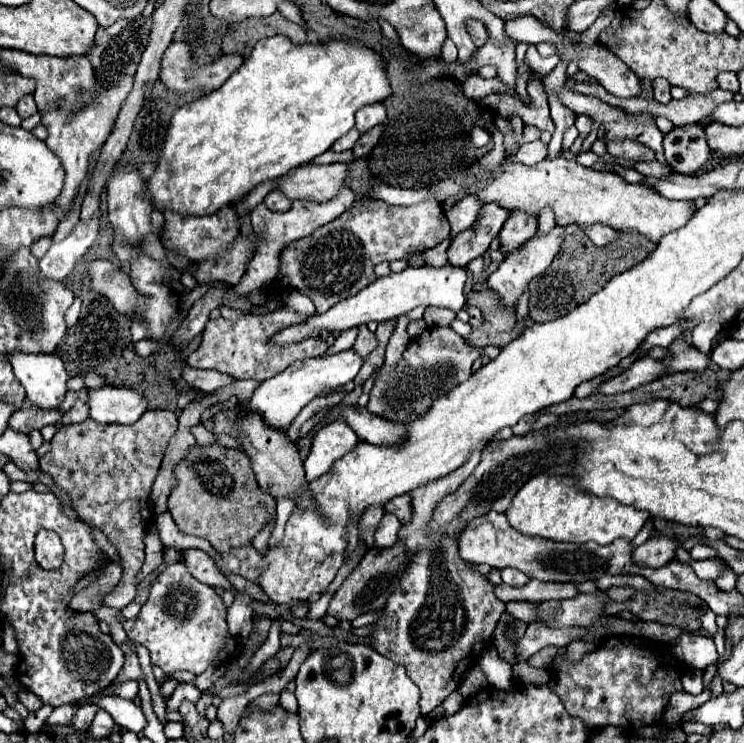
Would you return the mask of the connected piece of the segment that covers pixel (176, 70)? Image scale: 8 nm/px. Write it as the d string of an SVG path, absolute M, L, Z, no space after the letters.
M170 43L160 63L160 81L172 91L192 91L192 89L218 89L240 65L240 55L222 55L206 67L192 63L186 43Z

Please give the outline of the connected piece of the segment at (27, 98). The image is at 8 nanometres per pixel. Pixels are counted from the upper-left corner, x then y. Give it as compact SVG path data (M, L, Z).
M24 95L24 97L18 101L16 111L18 111L18 115L20 115L22 119L26 119L26 117L38 113L38 107L36 107L36 101L34 101L34 95Z

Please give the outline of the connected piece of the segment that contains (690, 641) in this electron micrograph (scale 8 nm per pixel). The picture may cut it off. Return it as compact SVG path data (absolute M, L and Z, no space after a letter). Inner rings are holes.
M682 635L676 641L672 641L672 645L674 645L674 655L690 667L704 671L708 665L718 661L718 651L710 637Z

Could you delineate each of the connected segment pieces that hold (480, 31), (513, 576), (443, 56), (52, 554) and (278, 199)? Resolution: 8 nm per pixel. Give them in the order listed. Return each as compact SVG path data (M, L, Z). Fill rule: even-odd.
M468 21L466 27L468 27L468 33L470 33L474 45L476 45L476 47L482 47L482 45L486 43L486 39L488 39L486 27L484 27L480 21Z
M502 569L500 573L502 573L502 581L512 587L518 587L518 585L522 587L526 581L530 581L530 577L518 569Z
M446 39L446 41L444 41L444 45L442 45L442 53L440 53L440 61L442 61L444 65L448 65L456 62L457 59L458 59L457 47L454 47L454 43L452 43L450 39Z
M40 531L36 535L36 561L46 570L57 570L62 565L64 547L54 531Z
M280 191L268 193L266 199L264 199L264 203L266 203L272 211L290 211L290 207L292 207L292 203L290 203Z

